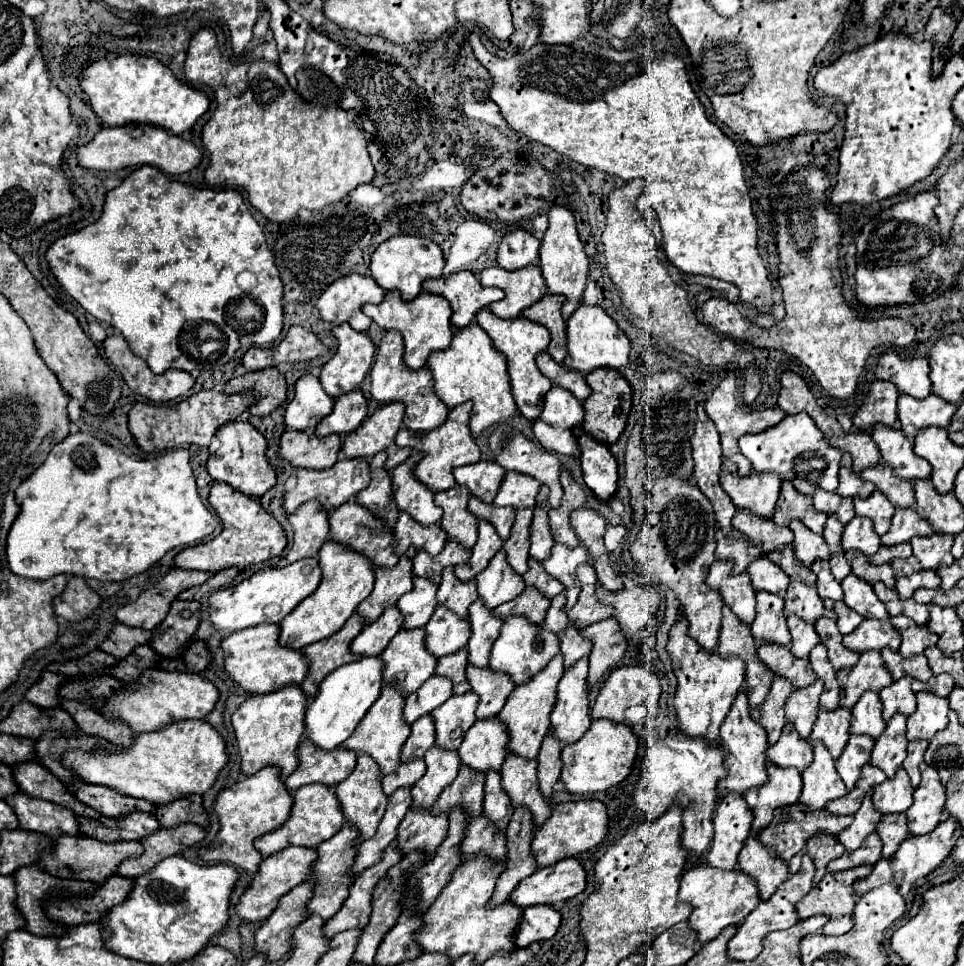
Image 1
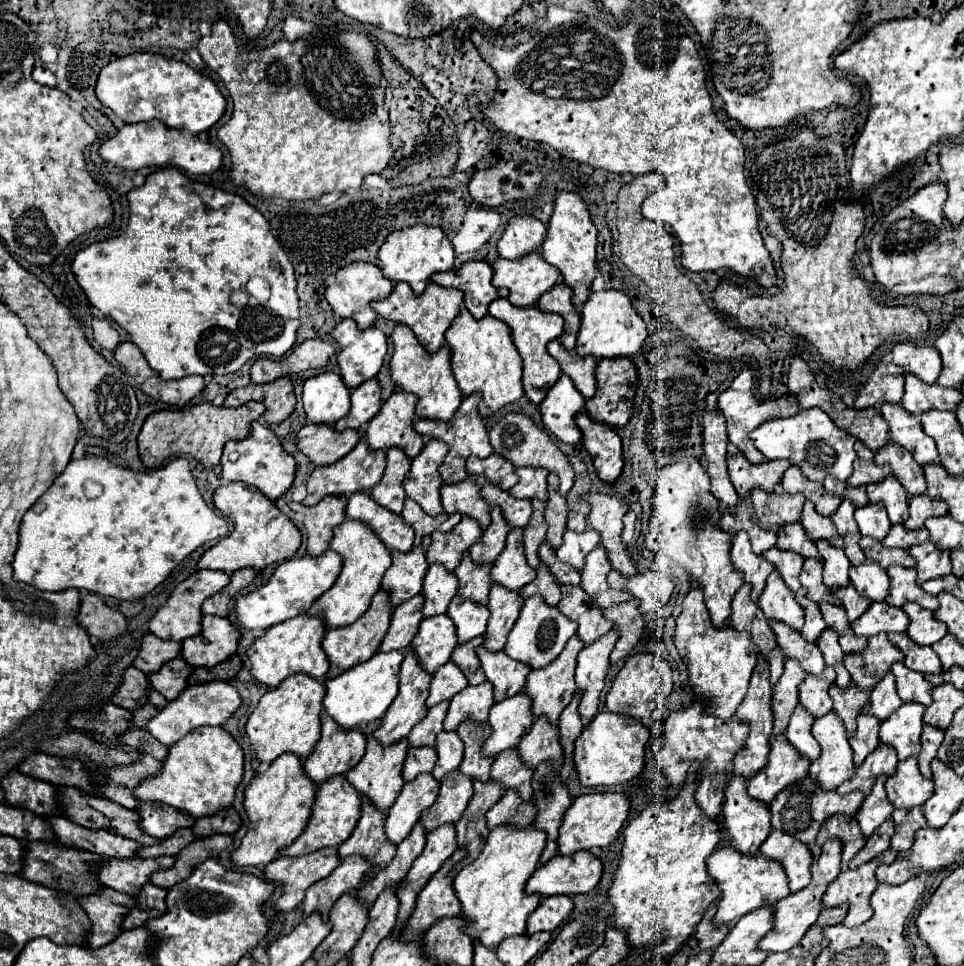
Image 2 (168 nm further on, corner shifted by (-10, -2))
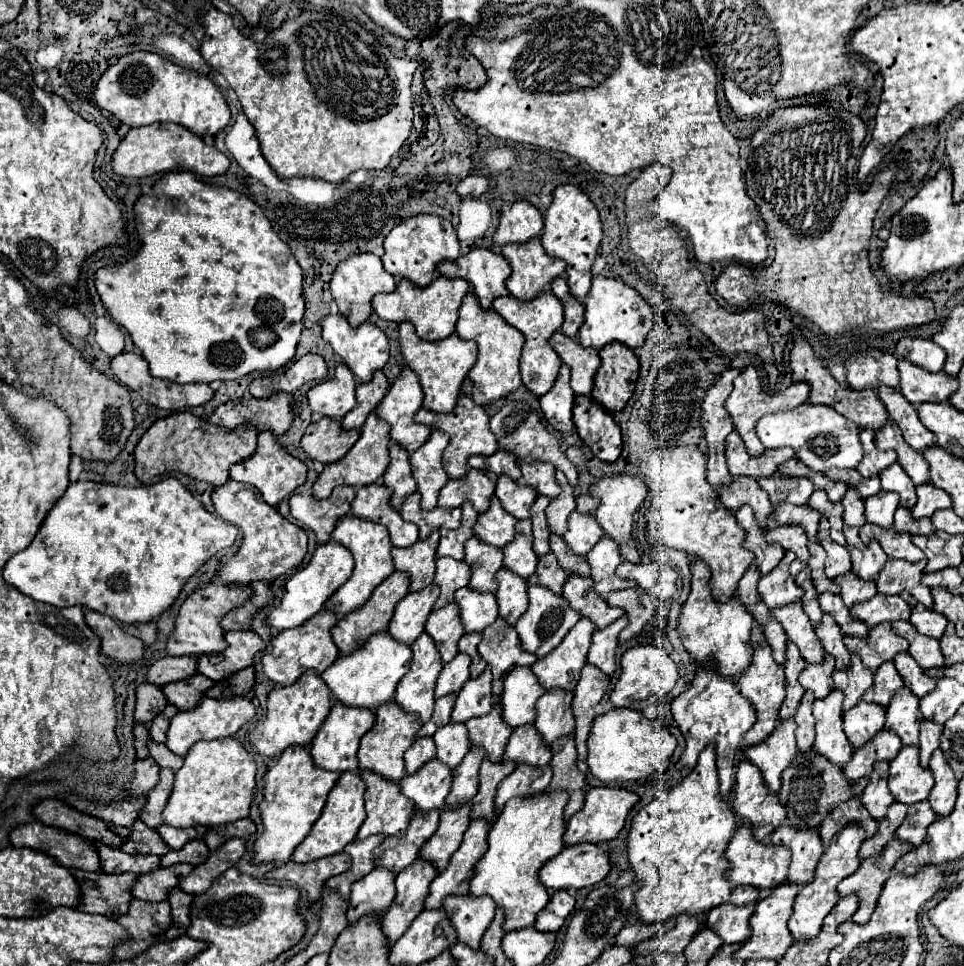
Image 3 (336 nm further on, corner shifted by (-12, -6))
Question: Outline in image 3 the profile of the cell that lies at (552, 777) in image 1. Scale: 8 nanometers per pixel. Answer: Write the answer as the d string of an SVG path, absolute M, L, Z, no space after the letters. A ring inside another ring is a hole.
M585 664L581 670L581 680L575 686L573 696L573 716L575 716L575 744L577 744L577 762L583 762L587 758L587 734L591 730L591 724L595 720L595 704L601 702L609 680L601 678L599 670L593 670L593 666Z

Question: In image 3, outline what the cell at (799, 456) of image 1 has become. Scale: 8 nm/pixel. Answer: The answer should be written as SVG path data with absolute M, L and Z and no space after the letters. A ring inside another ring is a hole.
M805 402L785 414L763 416L757 422L757 436L767 450L793 448L795 456L815 472L827 472L829 468L857 468L863 458L859 426L837 414L831 406L823 404Z

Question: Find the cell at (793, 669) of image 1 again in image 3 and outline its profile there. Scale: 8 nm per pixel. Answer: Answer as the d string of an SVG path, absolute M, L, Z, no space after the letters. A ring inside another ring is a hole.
M793 604L781 610L771 610L771 616L783 626L787 638L799 648L807 664L821 664L825 660L823 646L815 636L813 624L809 622L801 604Z

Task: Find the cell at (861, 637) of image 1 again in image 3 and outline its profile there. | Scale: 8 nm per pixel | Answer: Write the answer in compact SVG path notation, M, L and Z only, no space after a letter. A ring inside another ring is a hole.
M875 594L865 606L853 606L851 616L859 622L865 622L869 628L881 624L881 622L897 622L897 620L909 620L911 608L905 600L899 596L885 596Z

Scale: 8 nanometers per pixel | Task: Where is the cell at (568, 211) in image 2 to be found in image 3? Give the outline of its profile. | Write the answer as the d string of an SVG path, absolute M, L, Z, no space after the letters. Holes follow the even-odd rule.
M571 184L557 186L553 192L553 202L545 214L545 232L541 236L541 242L551 258L559 258L567 262L569 290L579 302L583 302L585 294L589 294L593 280L591 266L599 254L601 238L603 238L603 228L599 220L599 212L593 206L593 202L577 186Z

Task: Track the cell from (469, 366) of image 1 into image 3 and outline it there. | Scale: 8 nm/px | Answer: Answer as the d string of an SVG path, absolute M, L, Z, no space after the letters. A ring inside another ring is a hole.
M469 292L459 308L457 336L461 340L473 340L477 344L477 362L469 372L469 380L473 382L473 402L479 406L487 406L499 398L509 396L521 386L519 376L519 356L523 348L523 334L509 326L495 310L481 310L477 306L475 294Z

